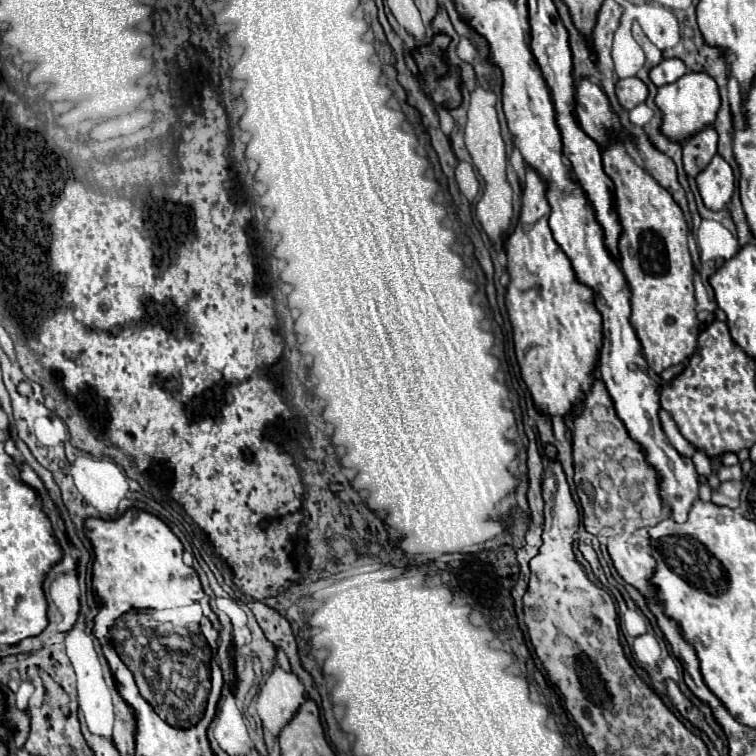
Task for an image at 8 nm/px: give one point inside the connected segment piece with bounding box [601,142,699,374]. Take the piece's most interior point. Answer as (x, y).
(655, 259)

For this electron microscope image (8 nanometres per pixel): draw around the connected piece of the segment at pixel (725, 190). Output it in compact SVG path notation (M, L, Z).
M715 154L709 166L697 176L697 188L701 192L701 198L711 210L721 210L727 206L733 194L733 184L733 170L719 154Z

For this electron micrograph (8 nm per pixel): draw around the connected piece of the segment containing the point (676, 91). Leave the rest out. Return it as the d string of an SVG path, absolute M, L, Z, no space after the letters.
M689 70L677 82L661 86L655 96L655 104L663 112L663 126L661 126L663 134L667 134L677 142L685 142L689 136L697 134L703 126L713 124L719 110L719 90L709 74Z

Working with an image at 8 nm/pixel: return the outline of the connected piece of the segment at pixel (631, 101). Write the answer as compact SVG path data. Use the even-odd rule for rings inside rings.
M623 78L623 80L619 80L617 86L615 86L615 92L617 92L619 104L625 110L635 108L637 104L645 102L645 98L647 98L647 86L639 78Z

